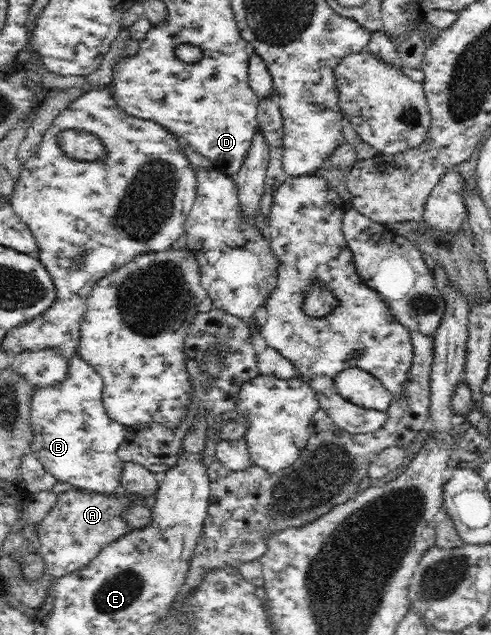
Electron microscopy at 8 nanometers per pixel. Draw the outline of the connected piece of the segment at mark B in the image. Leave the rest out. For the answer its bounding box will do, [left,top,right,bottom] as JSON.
[30,356,126,494]

